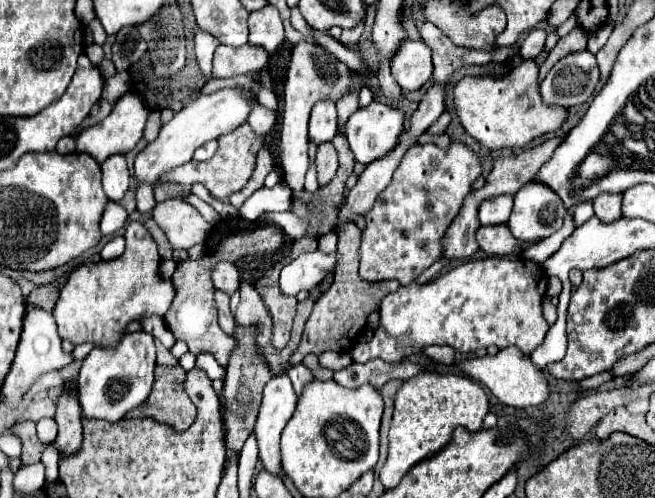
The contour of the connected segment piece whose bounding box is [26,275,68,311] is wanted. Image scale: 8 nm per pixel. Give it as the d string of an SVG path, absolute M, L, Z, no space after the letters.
M68 275L56 279L56 281L50 283L50 285L36 287L36 289L26 297L26 303L28 303L28 305L34 305L34 307L38 307L38 309L44 309L44 311L52 311L54 305L56 305L56 301L58 301L58 297L60 297L60 291L62 291L66 279L68 279Z

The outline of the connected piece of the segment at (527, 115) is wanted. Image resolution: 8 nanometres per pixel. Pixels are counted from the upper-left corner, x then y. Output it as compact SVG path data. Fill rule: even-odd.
M522 61L520 67L510 69L508 73L504 73L504 77L494 77L494 75L486 75L486 77L464 77L462 81L456 83L454 103L456 103L456 113L458 113L464 129L474 139L478 139L482 145L486 145L488 149L524 147L532 139L536 139L536 137L540 137L544 133L558 131L562 127L562 123L566 121L566 117L568 117L568 109L562 109L558 105L546 105L542 101L536 61Z

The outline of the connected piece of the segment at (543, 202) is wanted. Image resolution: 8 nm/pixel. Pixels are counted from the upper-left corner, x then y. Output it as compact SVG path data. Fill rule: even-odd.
M526 183L514 195L514 209L508 219L510 233L520 241L540 241L562 227L564 205L560 197L542 183Z

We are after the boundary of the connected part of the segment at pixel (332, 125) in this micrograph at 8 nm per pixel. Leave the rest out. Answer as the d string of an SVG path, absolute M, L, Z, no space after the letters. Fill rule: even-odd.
M318 101L310 115L310 129L308 129L308 141L322 145L334 139L338 133L336 125L336 105L332 101Z

